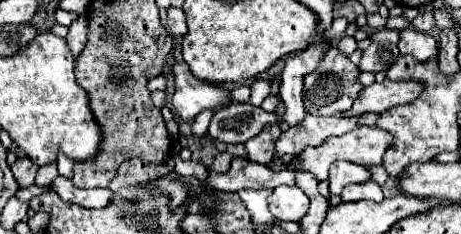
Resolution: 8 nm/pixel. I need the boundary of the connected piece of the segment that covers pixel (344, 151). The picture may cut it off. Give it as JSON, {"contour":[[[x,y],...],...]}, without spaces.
{"contour":[[[358,127],[358,129],[352,129],[350,133],[346,135],[340,135],[340,137],[328,137],[322,145],[318,147],[308,147],[300,153],[300,157],[294,159],[294,163],[288,163],[288,169],[302,169],[302,171],[308,171],[312,173],[318,181],[324,181],[328,177],[328,169],[334,161],[350,161],[350,163],[358,163],[358,165],[380,165],[382,163],[382,157],[384,157],[384,151],[388,149],[390,145],[390,137],[388,133],[384,133],[382,129],[376,129],[376,127]]]}

